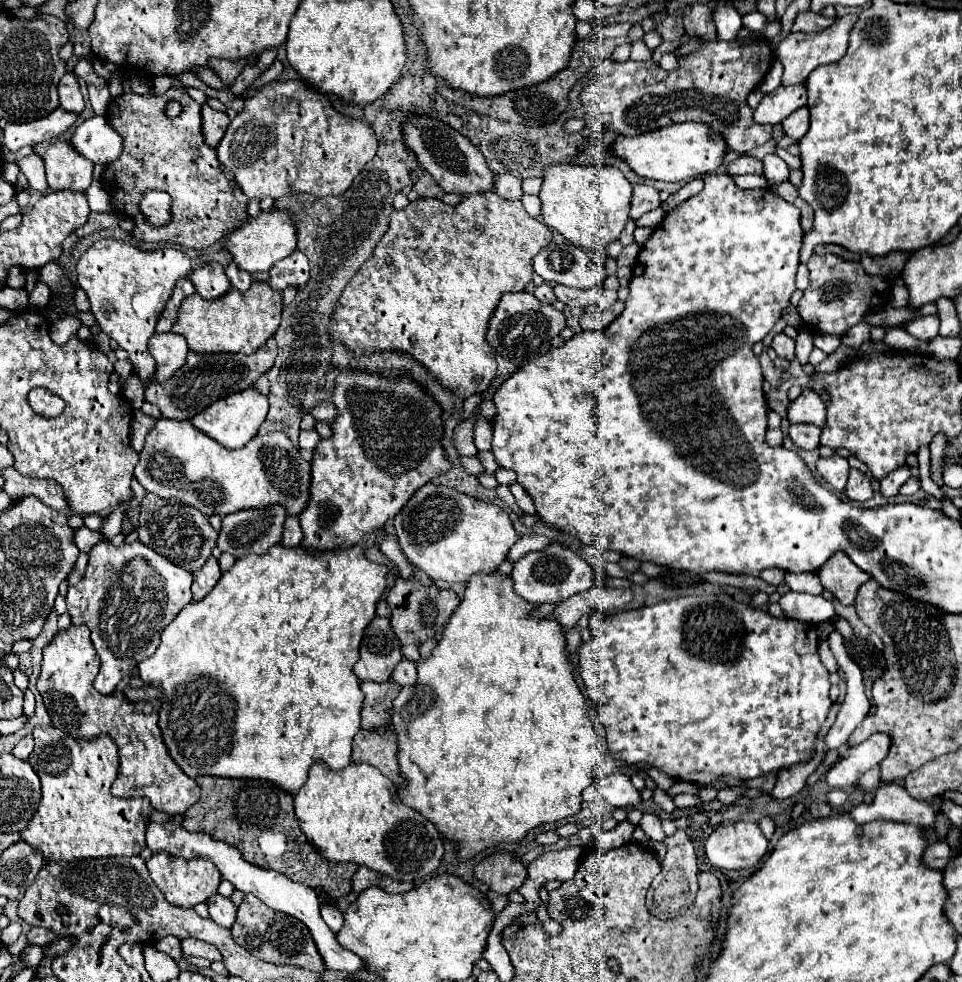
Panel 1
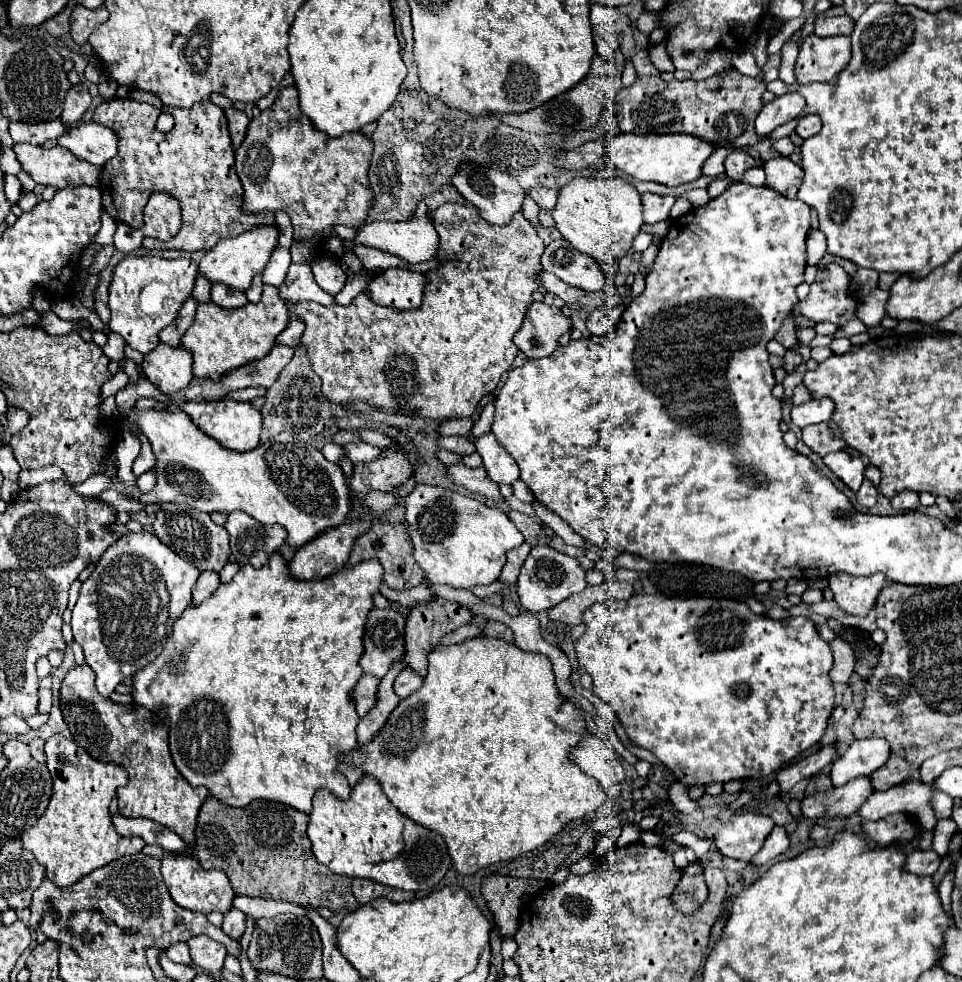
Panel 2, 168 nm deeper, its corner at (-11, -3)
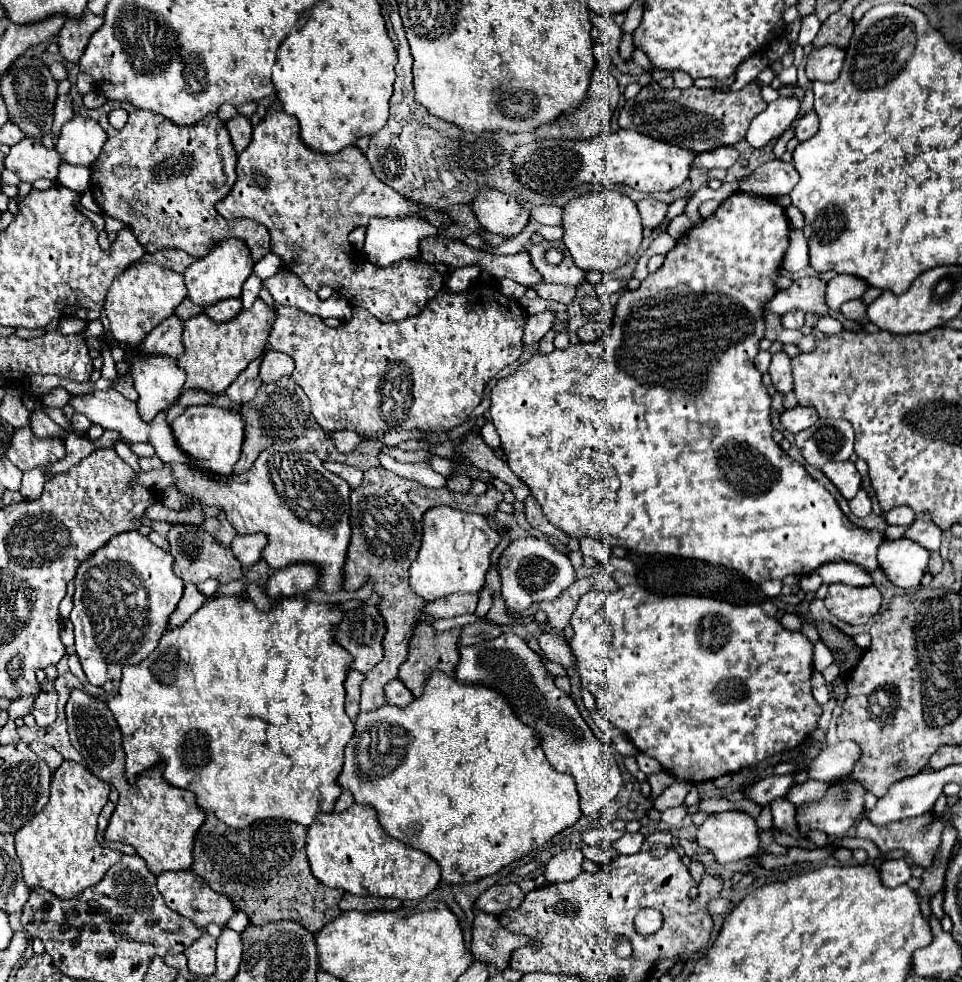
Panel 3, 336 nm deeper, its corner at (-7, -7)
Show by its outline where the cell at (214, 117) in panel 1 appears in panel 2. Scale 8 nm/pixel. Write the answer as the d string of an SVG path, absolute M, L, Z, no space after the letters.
M234 107L226 109L224 113L228 117L228 129L230 129L230 137L232 137L232 149L238 149L240 143L242 143L242 139L244 139L244 135L246 135L250 119L246 117L244 111L238 111Z

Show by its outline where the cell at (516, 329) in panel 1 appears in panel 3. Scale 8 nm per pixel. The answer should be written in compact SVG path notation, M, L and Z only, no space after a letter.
M550 311L530 315L526 319L526 327L524 327L524 345L540 341L552 329L552 325L554 325L554 313L550 313Z

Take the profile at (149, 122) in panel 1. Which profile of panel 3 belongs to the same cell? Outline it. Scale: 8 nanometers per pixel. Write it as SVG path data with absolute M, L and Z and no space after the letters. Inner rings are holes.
M106 101L98 109L82 107L80 115L96 119L108 135L102 147L102 153L92 165L90 191L94 193L94 201L104 213L128 223L132 227L132 233L138 237L138 241L144 245L148 253L156 253L160 249L172 247L172 249L182 249L188 255L200 259L200 257L206 257L212 251L212 247L224 239L244 241L246 247L250 249L252 261L260 261L266 253L270 253L270 235L264 229L264 225L250 219L226 221L214 209L214 205L230 193L236 181L236 161L238 161L238 155L230 141L230 133L218 115L212 113L210 117L204 117L202 121L198 121L198 125L180 127L156 113L134 109L134 105L126 101ZM116 107L122 107L128 111L128 123L120 131L116 131L108 123L108 113Z

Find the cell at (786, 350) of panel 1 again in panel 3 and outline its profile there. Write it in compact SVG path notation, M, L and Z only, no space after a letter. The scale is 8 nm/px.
M786 353L772 355L772 363L768 369L772 377L772 385L778 393L790 393L792 391L792 373L790 373L790 357Z

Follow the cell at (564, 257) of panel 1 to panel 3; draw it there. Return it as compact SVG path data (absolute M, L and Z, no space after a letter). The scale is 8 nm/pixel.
M542 241L538 245L530 245L528 253L544 283L582 285L586 281L586 273L574 265L562 241Z

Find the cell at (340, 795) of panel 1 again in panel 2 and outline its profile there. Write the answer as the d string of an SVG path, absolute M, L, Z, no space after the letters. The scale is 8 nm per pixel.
M362 777L348 799L318 789L312 799L308 839L316 859L330 871L348 877L372 879L404 891L424 893L434 889L450 869L450 855L440 833L402 817L374 777Z

